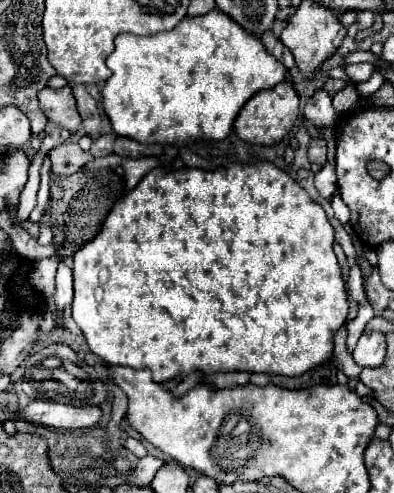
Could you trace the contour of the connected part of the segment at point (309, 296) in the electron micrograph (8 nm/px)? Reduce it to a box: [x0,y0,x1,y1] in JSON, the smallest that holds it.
[72,160,348,382]

